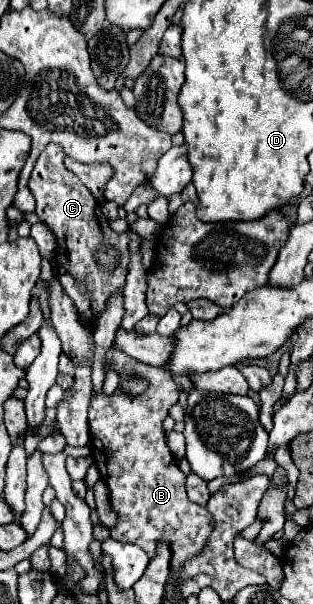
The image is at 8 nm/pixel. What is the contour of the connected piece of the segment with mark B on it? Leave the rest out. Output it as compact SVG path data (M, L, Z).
M108 351L106 367L112 365L120 377L146 377L150 387L140 397L128 397L120 393L120 389L116 389L114 395L98 393L90 403L88 423L92 457L102 481L110 489L110 505L118 513L118 525L110 531L110 537L138 545L150 557L154 557L154 547L158 541L170 543L172 571L176 571L200 553L212 531L208 509L188 499L184 489L184 473L178 469L162 431L162 421L168 415L168 407L178 401L178 387L166 369L134 361L122 351Z

